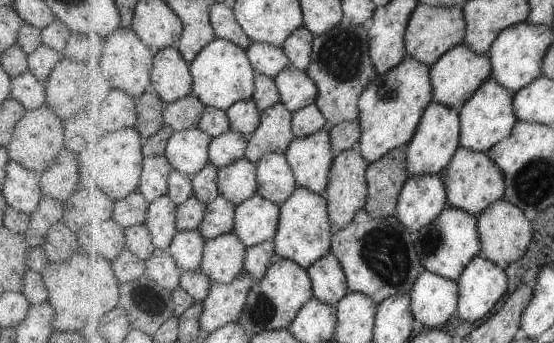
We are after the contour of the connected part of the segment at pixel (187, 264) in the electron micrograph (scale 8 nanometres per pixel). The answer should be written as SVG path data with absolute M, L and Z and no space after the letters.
M199 229L179 231L167 250L184 271L196 271L202 268L206 242Z

